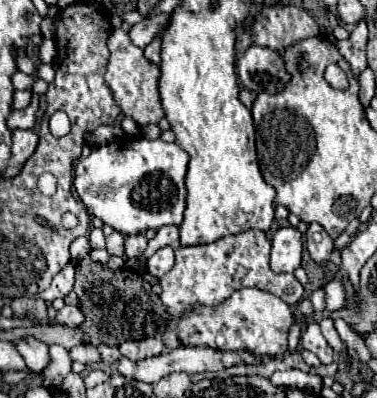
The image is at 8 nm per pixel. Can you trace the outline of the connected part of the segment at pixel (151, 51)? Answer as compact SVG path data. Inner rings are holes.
M153 40L145 50L143 50L143 54L145 54L145 58L147 60L151 60L153 64L159 64L159 60L161 60L161 56L159 56L159 52L161 52L161 40Z

